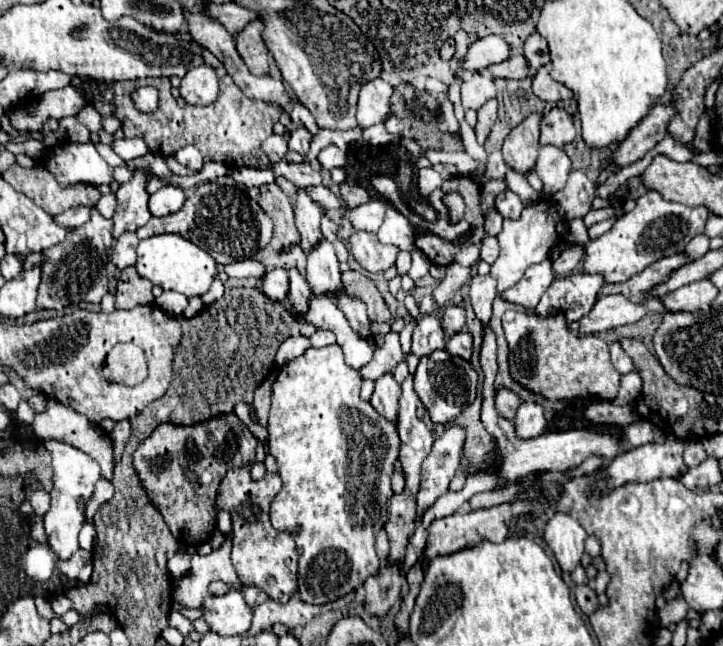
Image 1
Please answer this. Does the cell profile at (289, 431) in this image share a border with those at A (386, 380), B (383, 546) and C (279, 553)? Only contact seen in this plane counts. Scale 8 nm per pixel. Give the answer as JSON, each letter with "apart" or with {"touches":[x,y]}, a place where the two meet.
{"A":{"touches":[380,414]},"B":{"touches":[374,546]},"C":{"touches":[285,531]}}

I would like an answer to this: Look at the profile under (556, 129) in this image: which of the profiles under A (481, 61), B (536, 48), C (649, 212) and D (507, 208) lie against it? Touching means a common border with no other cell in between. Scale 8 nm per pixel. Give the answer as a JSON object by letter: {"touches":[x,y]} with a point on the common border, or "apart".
{"A":"apart","B":"apart","C":"apart","D":"apart"}

